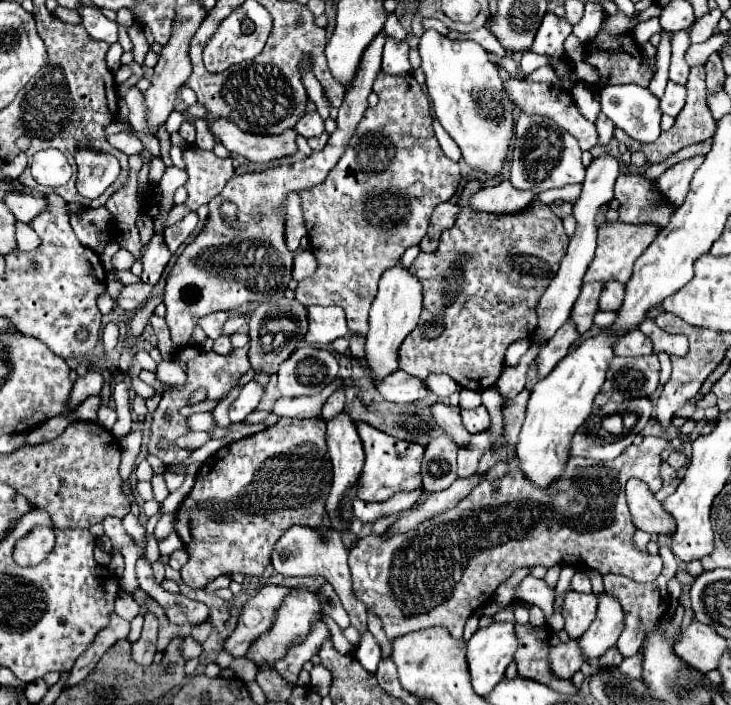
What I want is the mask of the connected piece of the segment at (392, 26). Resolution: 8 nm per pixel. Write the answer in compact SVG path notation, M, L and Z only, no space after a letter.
M395 11L387 13L387 20L384 24L384 31L387 35L395 37L395 39L405 39L405 29L399 29L399 19L395 15Z

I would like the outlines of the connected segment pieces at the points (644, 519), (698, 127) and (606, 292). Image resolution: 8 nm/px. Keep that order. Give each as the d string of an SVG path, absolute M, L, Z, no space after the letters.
M629 479L625 495L627 495L627 505L637 529L651 535L653 533L671 535L675 531L675 521L667 511L663 511L661 503L653 497L645 481Z
M695 65L695 67L691 67L689 81L687 81L687 103L685 103L683 111L675 117L675 125L673 125L669 131L663 131L663 133L659 135L659 139L653 141L653 143L641 143L641 145L639 145L637 141L629 139L629 141L627 141L627 147L629 147L631 151L635 151L635 149L641 147L641 151L645 153L645 157L647 157L649 163L659 163L659 161L663 161L667 155L679 151L681 147L687 147L687 145L701 143L701 141L709 139L711 133L715 131L715 119L711 117L709 107L707 107L707 87L705 80L705 65Z
M607 281L603 285L601 297L599 297L599 309L601 311L615 311L615 309L619 309L619 301L623 301L623 283Z

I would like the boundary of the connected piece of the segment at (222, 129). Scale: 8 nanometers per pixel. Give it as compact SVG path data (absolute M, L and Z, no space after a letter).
M215 117L209 123L209 131L221 139L229 151L239 153L253 163L267 163L271 159L293 155L297 151L295 129L287 129L279 135L255 135L241 131L233 121L225 117Z

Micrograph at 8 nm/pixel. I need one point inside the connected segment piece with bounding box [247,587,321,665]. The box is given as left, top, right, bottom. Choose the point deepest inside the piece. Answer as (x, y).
(292, 623)

